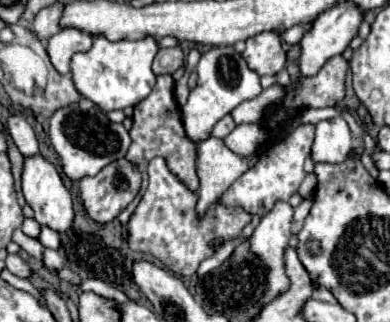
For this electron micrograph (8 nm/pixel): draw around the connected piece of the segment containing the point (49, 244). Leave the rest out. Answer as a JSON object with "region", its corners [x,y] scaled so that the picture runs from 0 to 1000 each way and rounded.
{"region":[[[108,702],[108,720],[103,720],[103,733],[97,733],[97,745],[118,764],[118,770],[149,770],[149,752],[154,752],[154,733],[149,733],[149,720],[144,714],[133,714],[133,708],[123,708],[123,702]]]}

